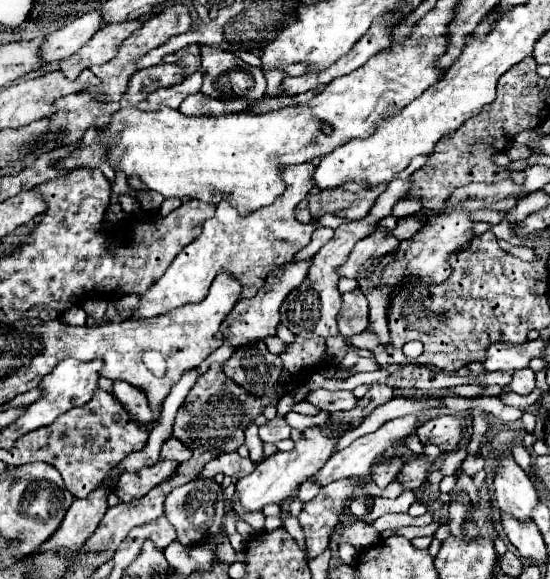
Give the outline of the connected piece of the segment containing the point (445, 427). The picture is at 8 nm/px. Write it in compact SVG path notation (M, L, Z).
M438 416L422 424L416 434L424 446L436 444L444 454L450 454L458 450L458 442L464 434L464 420L456 416Z

